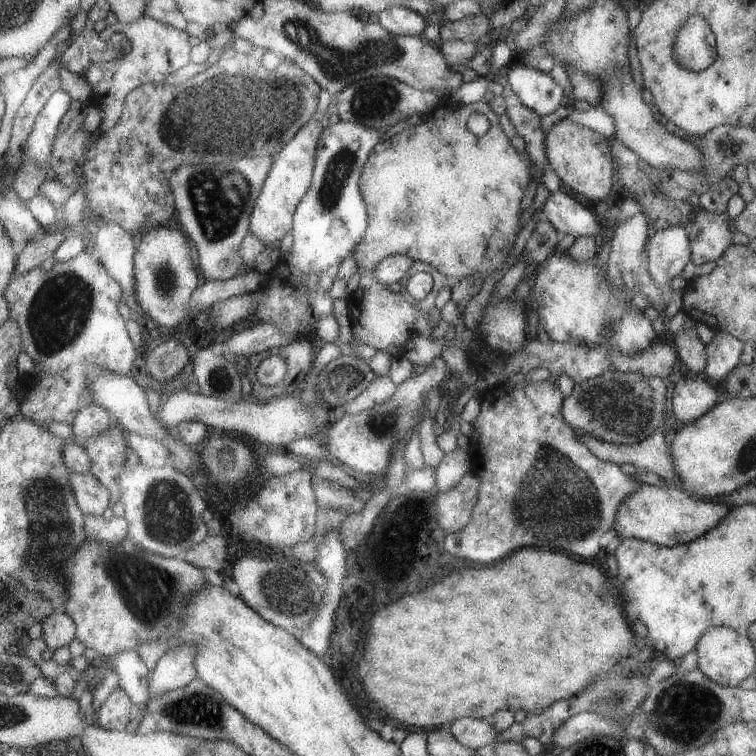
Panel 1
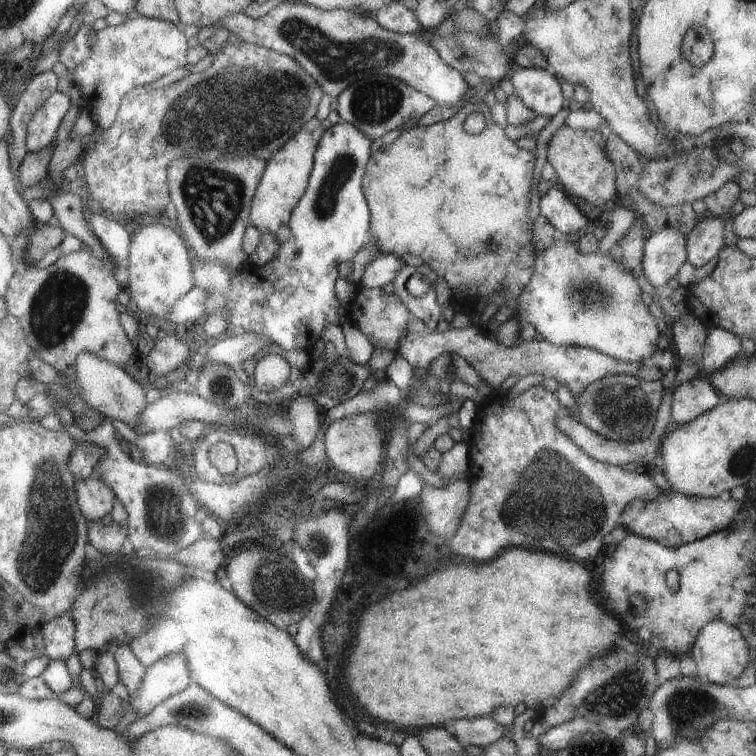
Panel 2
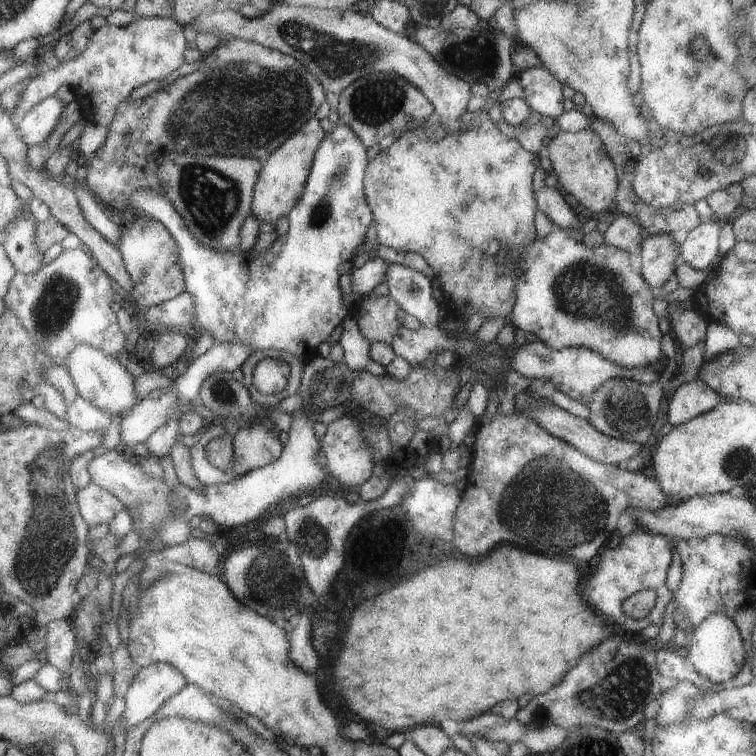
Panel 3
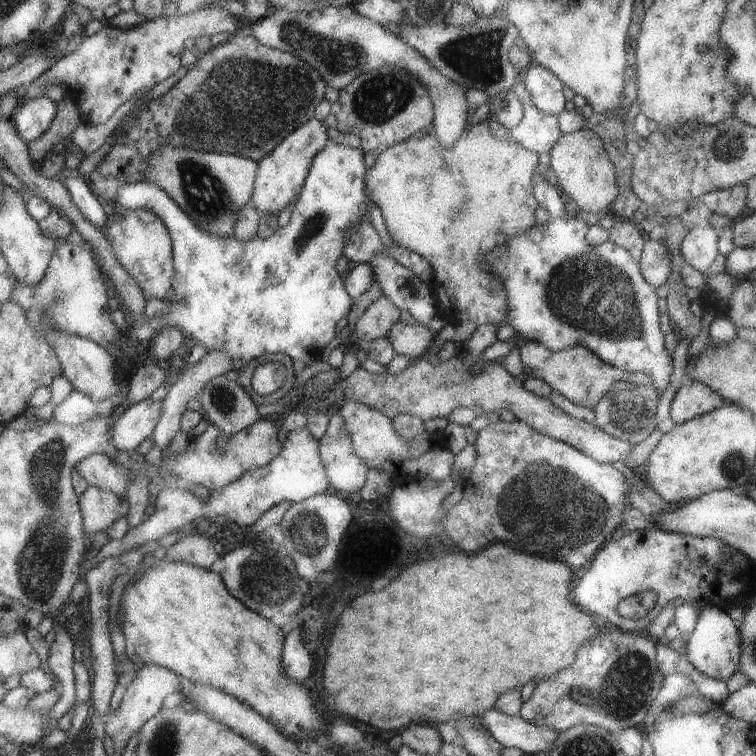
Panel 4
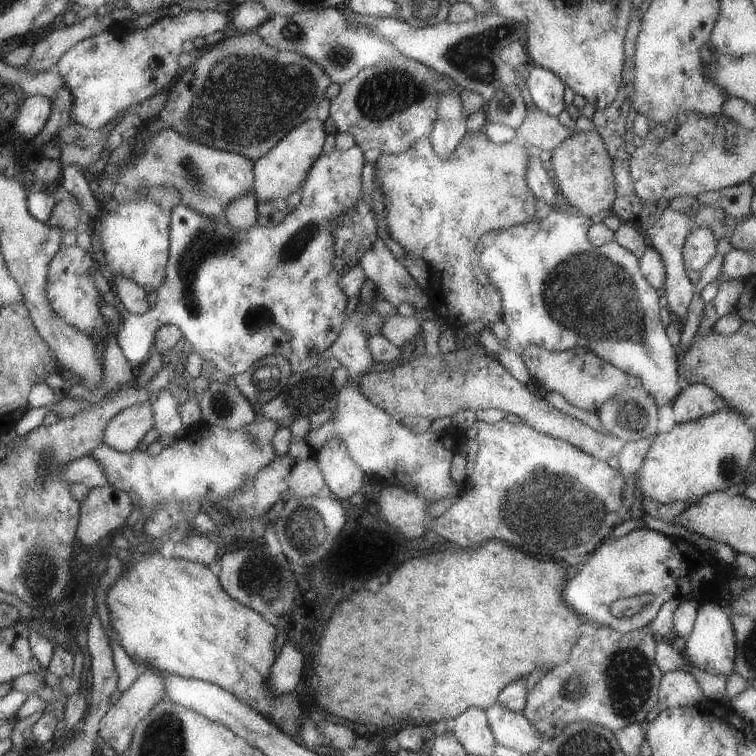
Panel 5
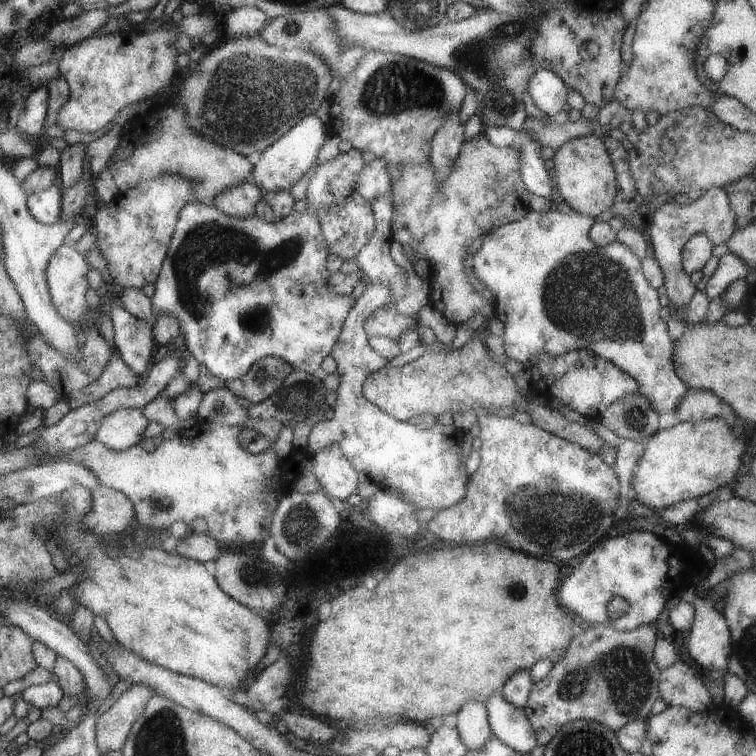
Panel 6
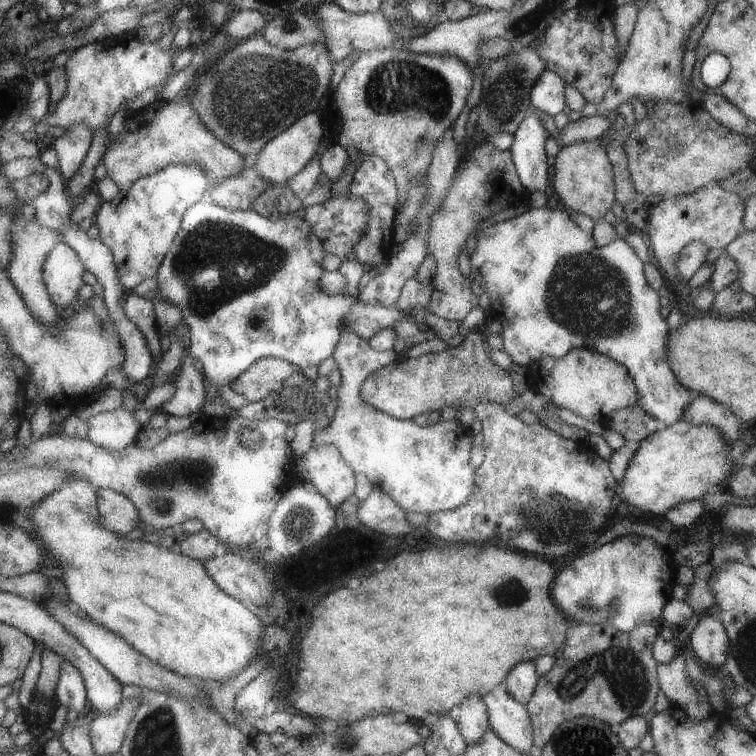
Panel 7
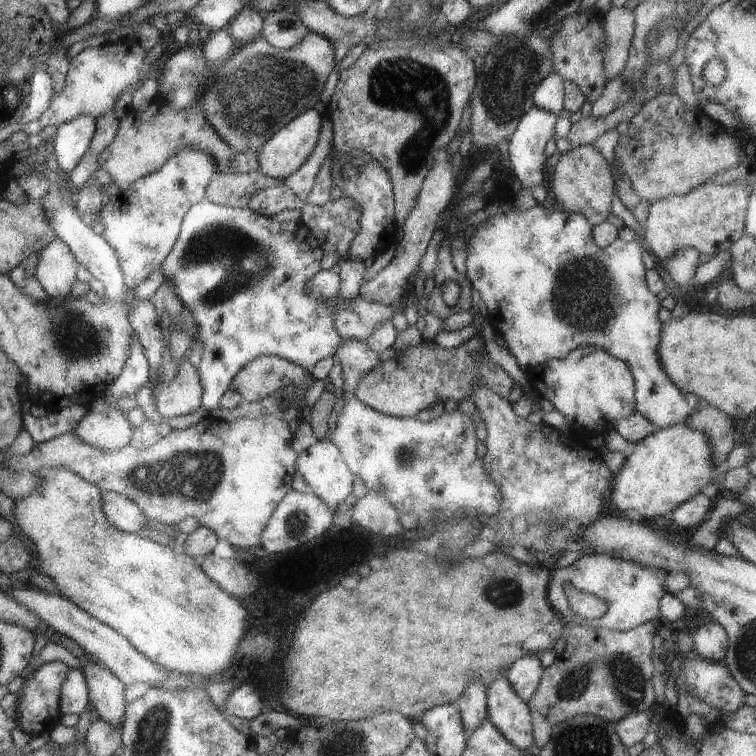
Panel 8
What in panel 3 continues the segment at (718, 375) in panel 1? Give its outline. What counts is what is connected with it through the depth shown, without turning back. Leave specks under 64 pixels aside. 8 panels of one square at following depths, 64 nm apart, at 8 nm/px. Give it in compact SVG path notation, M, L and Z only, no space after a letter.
M710 322L703 338L705 360L713 361L721 354L734 350L740 344L738 336L727 324Z

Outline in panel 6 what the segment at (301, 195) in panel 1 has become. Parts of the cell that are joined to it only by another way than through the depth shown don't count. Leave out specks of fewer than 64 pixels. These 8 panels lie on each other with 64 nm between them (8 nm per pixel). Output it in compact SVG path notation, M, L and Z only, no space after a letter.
M316 115L307 116L300 124L297 124L286 136L283 136L276 144L255 160L254 178L264 192L290 191L294 184L315 170L318 166L320 152L328 140L330 127L322 118Z

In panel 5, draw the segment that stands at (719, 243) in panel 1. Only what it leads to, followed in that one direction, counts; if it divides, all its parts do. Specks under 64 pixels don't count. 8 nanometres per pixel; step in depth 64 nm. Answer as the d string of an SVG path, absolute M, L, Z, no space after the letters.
M708 227L696 228L686 237L682 248L682 264L686 272L700 271L717 254L717 238Z

